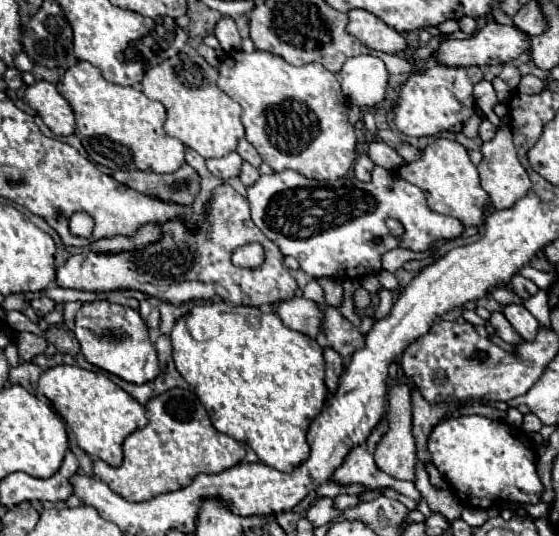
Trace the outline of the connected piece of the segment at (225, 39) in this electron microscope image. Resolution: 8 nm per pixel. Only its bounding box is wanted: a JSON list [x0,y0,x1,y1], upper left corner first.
[214,17,242,53]

